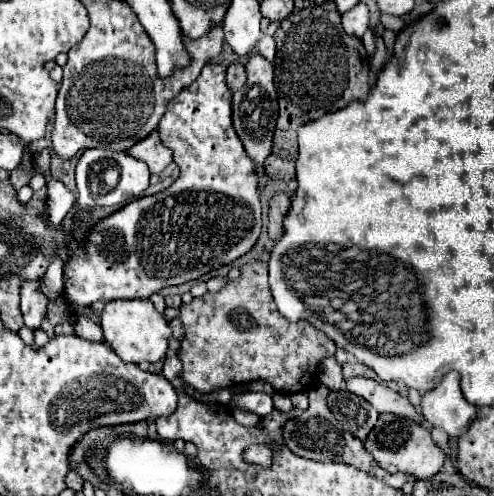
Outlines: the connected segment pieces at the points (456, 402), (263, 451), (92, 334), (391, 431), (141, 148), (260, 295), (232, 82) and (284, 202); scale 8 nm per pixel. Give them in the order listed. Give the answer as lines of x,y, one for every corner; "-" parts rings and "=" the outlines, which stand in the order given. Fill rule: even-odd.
448,372
434,390
426,392
424,398
422,398
420,408
422,408
424,420
428,422
428,426
442,428
450,438
462,436
470,428
470,422
476,418
476,406
466,402
466,398
460,392
460,376
458,376
458,372
=
254,444
250,448
246,448
244,456
242,456
248,464
260,466
260,468
270,468
272,466
272,450
266,444
=
74,316
73,328
75,335
80,338
88,338
90,342
104,342
100,324
96,324
94,320
90,320
86,316
=
380,414
376,426
370,430
370,436
364,440
364,446
374,456
374,460
390,474
404,472
418,480
426,480
438,474
444,464
444,452
432,442
430,430
410,418
394,414
=
152,132
150,136
146,136
146,140
134,144
134,148
130,148
128,154
138,160
144,160
150,172
154,174
160,174
172,162
172,150
162,144
158,132
=
246,262
240,266
240,278
228,280
218,292
206,292
194,298
190,304
180,306
180,322
184,328
184,340
178,348
178,358
182,360
182,380
202,394
210,394
220,388
232,388
236,384
246,384
254,380
270,382
278,392
294,394
308,390
316,382
316,370
322,358
334,356
336,344
322,336
314,326
306,322
288,322
276,308
270,288
268,272
262,262
=
234,62
228,66
226,70
226,84
232,92
236,92
238,88
242,88
246,82
246,72
244,72
244,64
240,62
=
276,192
270,202
268,202
268,236
270,240
276,240
278,236
282,236
282,220
284,214
288,212
290,206
290,198
284,192

